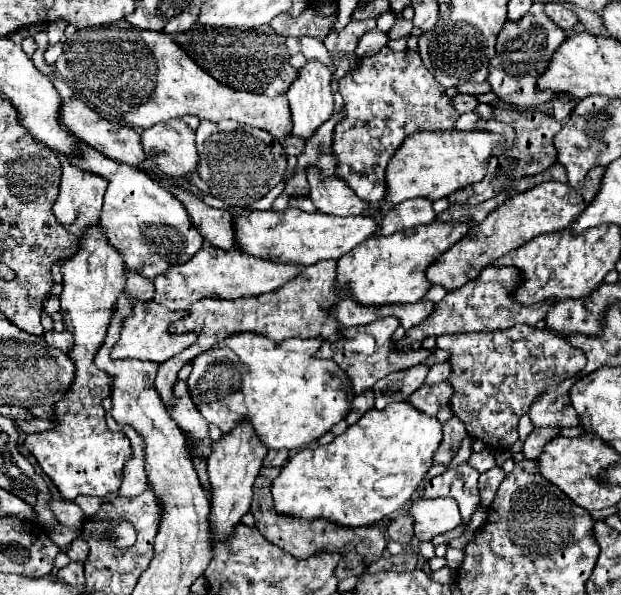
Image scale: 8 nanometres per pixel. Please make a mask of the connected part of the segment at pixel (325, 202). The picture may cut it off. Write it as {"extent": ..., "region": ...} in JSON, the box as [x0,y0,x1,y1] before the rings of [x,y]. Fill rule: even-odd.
{"extent":[306,167,370,217],"region":[[[308,167],[306,171],[310,171],[310,181],[314,183],[314,187],[310,189],[310,199],[320,213],[346,217],[362,215],[370,207],[366,201],[358,199],[354,191],[350,191],[350,187],[342,183],[342,179],[334,177],[328,179],[326,183],[318,183],[318,179],[314,179],[314,167]]]}

